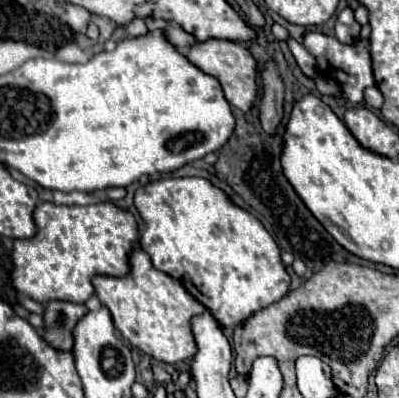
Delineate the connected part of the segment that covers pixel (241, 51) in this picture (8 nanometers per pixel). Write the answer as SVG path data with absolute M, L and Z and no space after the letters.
M206 40L206 42L200 42L196 44L190 54L188 54L188 60L198 66L200 70L204 70L206 74L214 76L220 80L222 84L222 90L224 90L224 96L226 100L242 110L242 112L248 112L256 100L256 60L254 56L250 54L250 50L242 44L236 44L236 42L230 42L230 40Z

